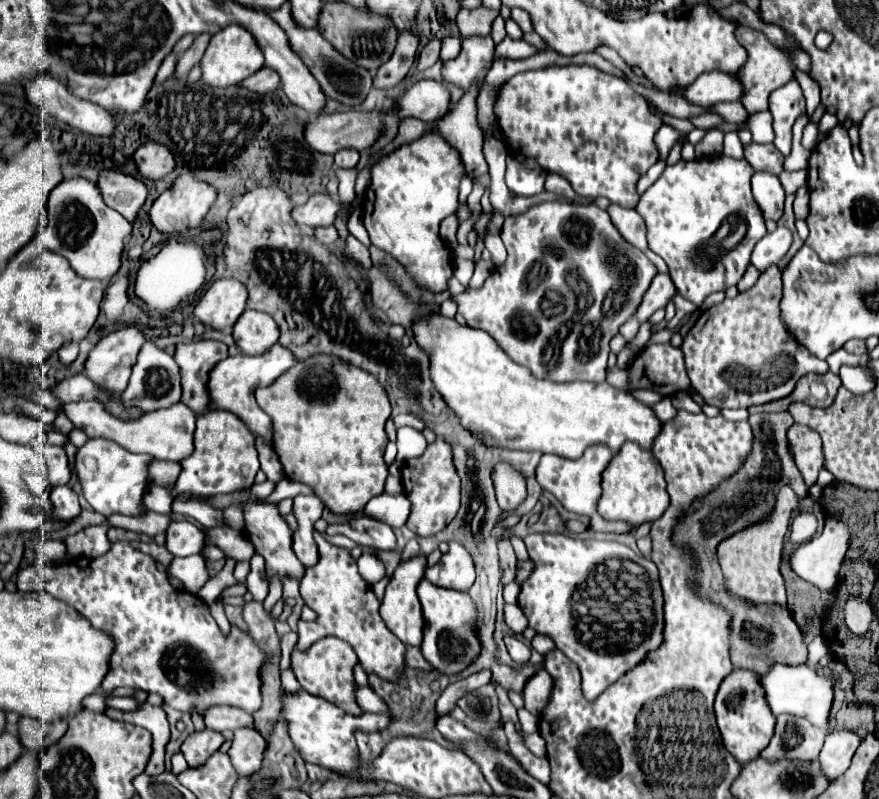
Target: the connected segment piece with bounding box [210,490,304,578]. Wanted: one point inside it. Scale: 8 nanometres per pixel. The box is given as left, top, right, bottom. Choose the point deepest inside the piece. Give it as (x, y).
(272, 538)

